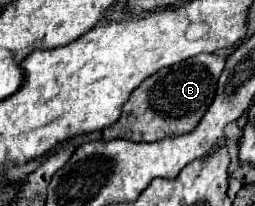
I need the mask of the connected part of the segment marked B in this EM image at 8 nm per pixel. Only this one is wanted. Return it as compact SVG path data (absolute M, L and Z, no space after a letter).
M198 54L186 62L176 64L176 74L174 68L166 68L150 76L140 88L132 92L130 100L122 108L124 114L120 120L102 130L102 140L108 142L114 138L124 138L132 142L156 142L166 136L192 132L214 100L218 76L222 74L224 64L226 56Z

